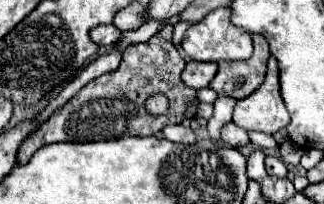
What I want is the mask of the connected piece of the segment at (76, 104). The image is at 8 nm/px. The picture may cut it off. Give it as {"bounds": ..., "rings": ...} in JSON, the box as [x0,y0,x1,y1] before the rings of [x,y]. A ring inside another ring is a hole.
{"bounds":[18,25,198,163],"rings":[[[164,25],[150,41],[136,43],[126,49],[122,61],[116,71],[100,75],[84,85],[64,107],[60,107],[46,123],[42,123],[22,145],[18,151],[18,163],[28,163],[30,157],[42,145],[70,141],[108,141],[120,139],[126,135],[150,137],[162,131],[168,123],[182,123],[186,113],[190,111],[190,119],[196,115],[198,97],[192,87],[186,87],[182,81],[182,71],[186,61],[180,57],[176,47],[172,45],[172,25]],[[162,93],[168,97],[168,111],[164,115],[152,115],[146,111],[146,99],[150,95]]]}

